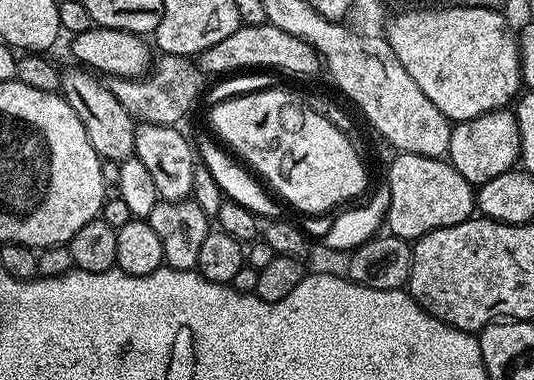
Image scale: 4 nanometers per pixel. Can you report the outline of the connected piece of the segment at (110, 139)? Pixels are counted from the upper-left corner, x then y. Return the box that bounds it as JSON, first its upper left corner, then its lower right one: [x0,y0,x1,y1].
[62,70,136,162]

